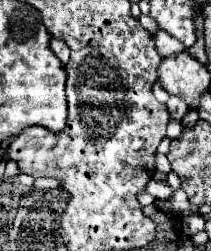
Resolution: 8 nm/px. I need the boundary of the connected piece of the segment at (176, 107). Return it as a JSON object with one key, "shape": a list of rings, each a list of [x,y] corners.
{"shape":[[[170,96],[170,100],[166,102],[166,108],[168,108],[170,116],[176,118],[176,120],[182,120],[184,114],[188,112],[188,104],[184,102],[182,96]]]}

